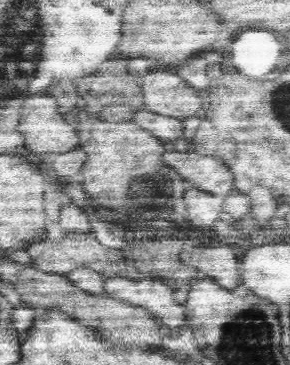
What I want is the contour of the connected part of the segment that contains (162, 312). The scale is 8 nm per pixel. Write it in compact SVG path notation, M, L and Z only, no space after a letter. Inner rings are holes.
M107 279L103 283L105 295L111 299L119 299L131 303L135 307L147 309L153 317L157 317L169 333L177 336L179 329L185 325L183 307L173 301L173 291L163 285L159 279Z

